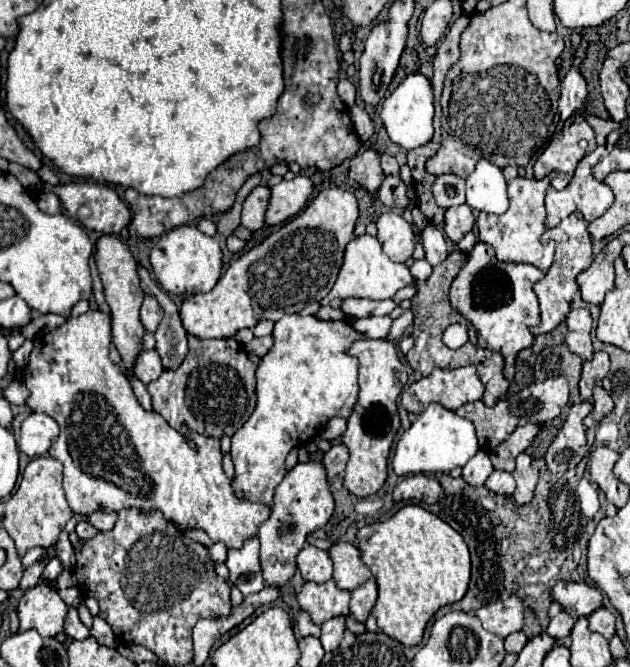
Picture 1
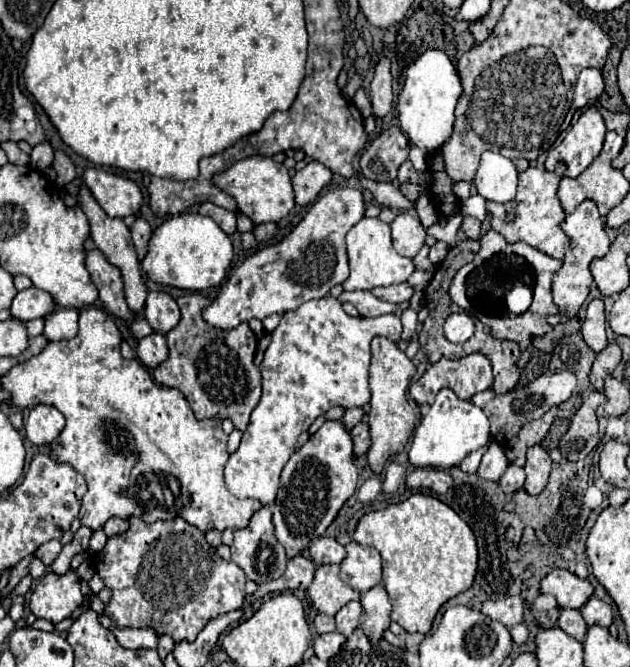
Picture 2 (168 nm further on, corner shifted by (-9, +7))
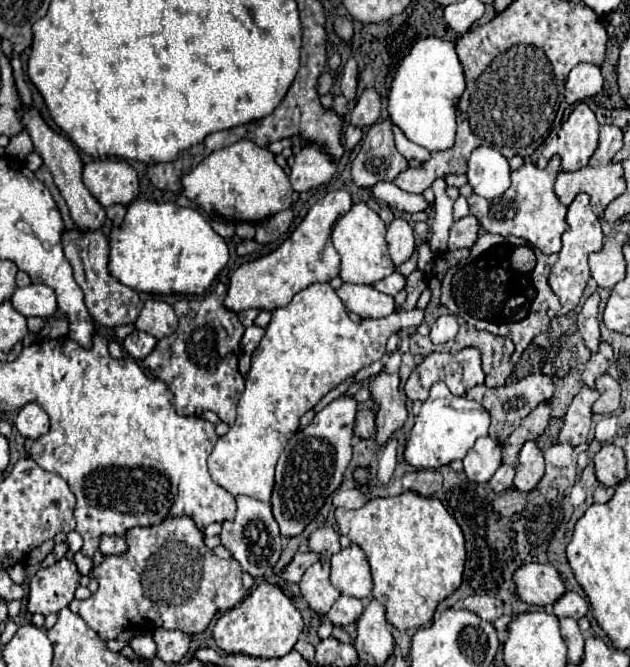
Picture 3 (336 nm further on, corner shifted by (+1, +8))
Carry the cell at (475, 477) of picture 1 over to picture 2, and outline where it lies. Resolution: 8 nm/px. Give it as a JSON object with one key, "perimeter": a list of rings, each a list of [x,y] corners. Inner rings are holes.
{"perimeter":[[[492,440],[490,446],[486,448],[484,456],[482,456],[478,476],[484,478],[484,480],[498,482],[498,478],[504,474],[506,466],[508,466],[508,460],[506,460],[506,454],[504,454],[502,446],[496,440]]]}

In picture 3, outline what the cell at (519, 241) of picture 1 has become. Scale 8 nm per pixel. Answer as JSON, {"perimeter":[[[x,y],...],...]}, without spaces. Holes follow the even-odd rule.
{"perimeter":[[[554,155],[548,161],[546,169],[538,169],[536,165],[532,165],[530,161],[526,161],[520,169],[512,171],[512,185],[510,189],[488,201],[484,197],[472,195],[468,199],[470,205],[470,213],[480,221],[480,225],[494,235],[514,235],[514,237],[522,237],[528,243],[532,243],[534,247],[538,247],[544,255],[550,253],[558,253],[560,251],[560,235],[566,231],[566,207],[558,201],[558,197],[554,195],[554,181],[556,175],[560,173],[560,157]]]}

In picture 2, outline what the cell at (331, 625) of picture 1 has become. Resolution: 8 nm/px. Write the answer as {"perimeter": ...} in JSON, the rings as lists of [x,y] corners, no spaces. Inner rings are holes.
{"perimeter":[[[358,600],[348,602],[344,608],[340,608],[340,612],[336,614],[338,632],[342,632],[344,636],[350,636],[360,624],[360,614],[362,614],[362,604]]]}

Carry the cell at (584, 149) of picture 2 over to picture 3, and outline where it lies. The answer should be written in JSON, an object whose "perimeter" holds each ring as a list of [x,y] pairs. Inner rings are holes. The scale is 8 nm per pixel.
{"perimeter":[[[578,103],[560,131],[548,139],[538,155],[538,167],[544,169],[552,155],[560,155],[562,171],[578,171],[598,147],[598,121],[586,103]]]}

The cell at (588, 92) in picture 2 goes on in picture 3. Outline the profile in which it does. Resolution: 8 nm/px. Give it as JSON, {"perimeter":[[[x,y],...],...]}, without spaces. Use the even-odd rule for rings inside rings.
{"perimeter":[[[590,63],[576,65],[566,79],[566,103],[572,105],[586,97],[596,95],[598,91],[602,91],[602,83],[604,79],[596,65]]]}

